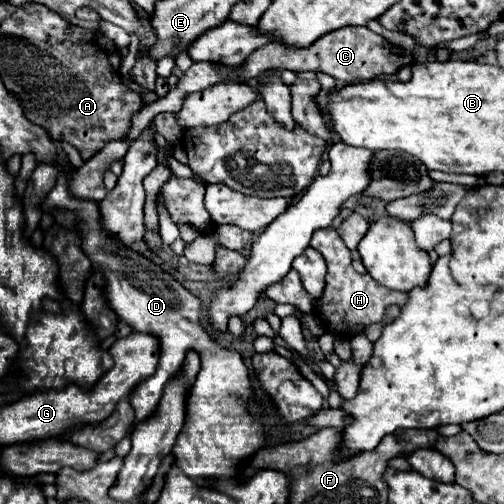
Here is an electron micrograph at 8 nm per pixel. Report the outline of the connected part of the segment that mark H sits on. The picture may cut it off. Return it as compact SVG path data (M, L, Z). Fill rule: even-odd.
M324 228L314 232L310 246L314 250L318 250L328 266L328 274L326 274L326 286L322 296L316 300L312 314L320 320L322 328L326 332L344 336L344 338L352 338L358 326L370 326L376 324L384 318L384 312L388 306L396 304L396 306L404 306L408 302L408 292L398 292L398 290L390 290L382 284L378 284L368 272L366 274L358 274L352 268L352 256L350 250L346 248L346 244L342 242L342 238L338 236L338 232L334 228Z

